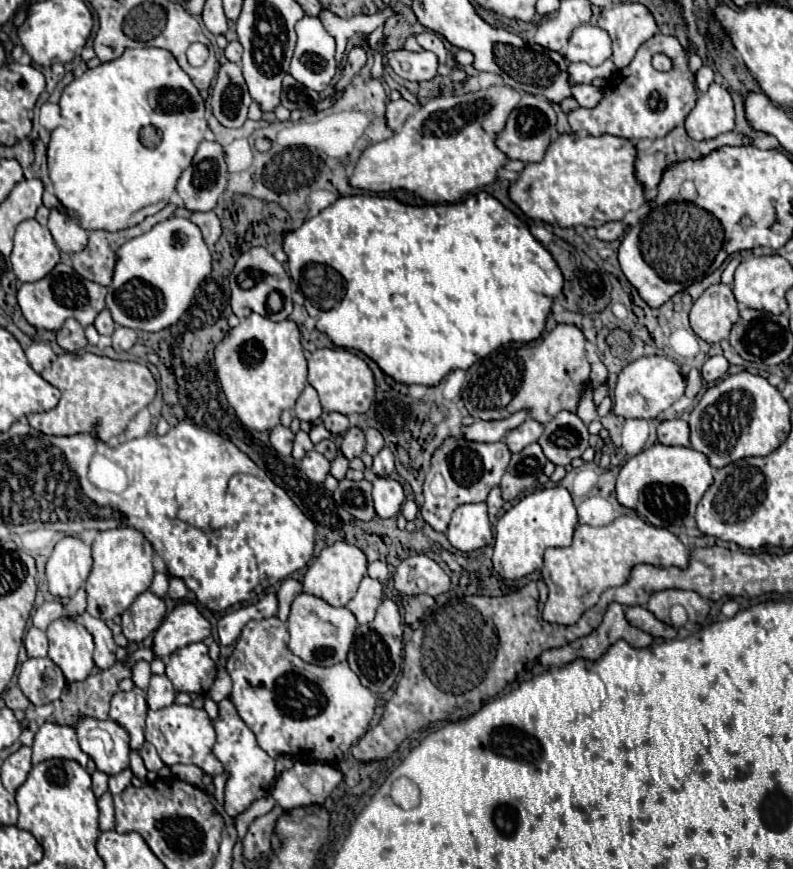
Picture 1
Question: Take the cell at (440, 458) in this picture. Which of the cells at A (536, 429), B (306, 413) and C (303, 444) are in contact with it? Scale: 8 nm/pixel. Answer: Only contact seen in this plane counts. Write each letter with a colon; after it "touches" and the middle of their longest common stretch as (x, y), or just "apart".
A: touches (508, 446)
B: apart
C: apart

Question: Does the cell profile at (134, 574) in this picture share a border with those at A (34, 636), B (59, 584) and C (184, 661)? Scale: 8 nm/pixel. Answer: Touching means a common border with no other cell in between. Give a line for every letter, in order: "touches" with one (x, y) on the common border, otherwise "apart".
A: apart
B: touches (91, 564)
C: apart

